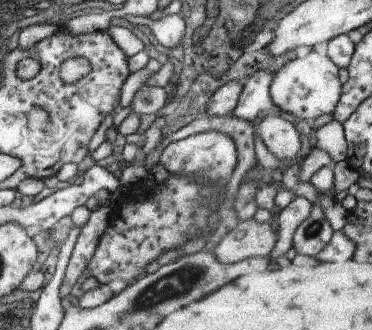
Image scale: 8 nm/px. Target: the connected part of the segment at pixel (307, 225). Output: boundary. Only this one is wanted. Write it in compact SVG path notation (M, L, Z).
M314 204L311 214L295 230L292 247L295 248L297 254L316 257L330 242L333 232L323 210Z

